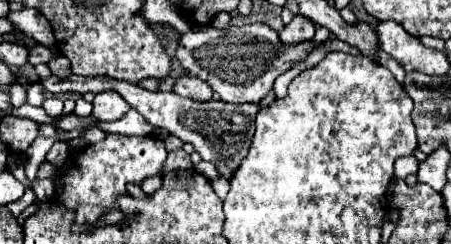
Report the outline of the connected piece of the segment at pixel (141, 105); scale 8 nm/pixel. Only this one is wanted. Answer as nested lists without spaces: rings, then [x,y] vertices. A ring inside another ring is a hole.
[[[70,74],[68,78],[56,78],[50,76],[44,80],[44,88],[52,94],[60,92],[102,92],[102,90],[116,90],[132,108],[136,108],[152,126],[164,128],[170,134],[178,136],[182,142],[190,142],[196,152],[202,156],[202,160],[214,162],[220,170],[220,174],[230,176],[242,158],[246,156],[246,150],[250,148],[252,136],[254,136],[254,116],[258,112],[258,104],[228,104],[224,100],[208,100],[208,102],[198,102],[190,98],[182,98],[174,92],[150,92],[140,88],[138,84],[122,82],[110,76],[74,76]],[[230,112],[240,112],[250,118],[250,126],[230,126]]]

